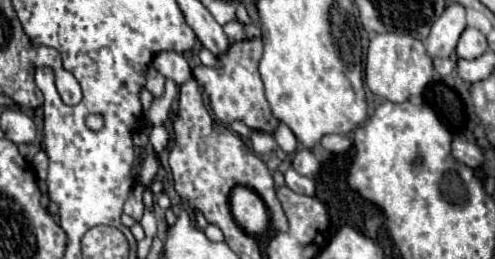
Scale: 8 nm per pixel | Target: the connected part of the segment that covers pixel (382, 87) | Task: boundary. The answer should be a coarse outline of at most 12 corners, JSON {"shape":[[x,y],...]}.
{"shape":[[376,34],[366,84],[390,102],[420,96],[434,66],[420,40]]}

